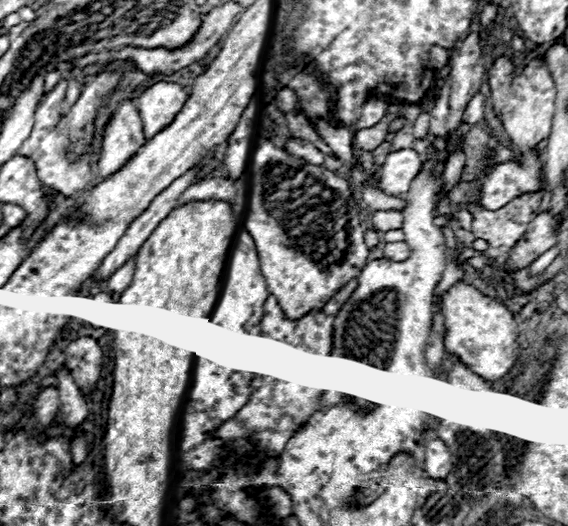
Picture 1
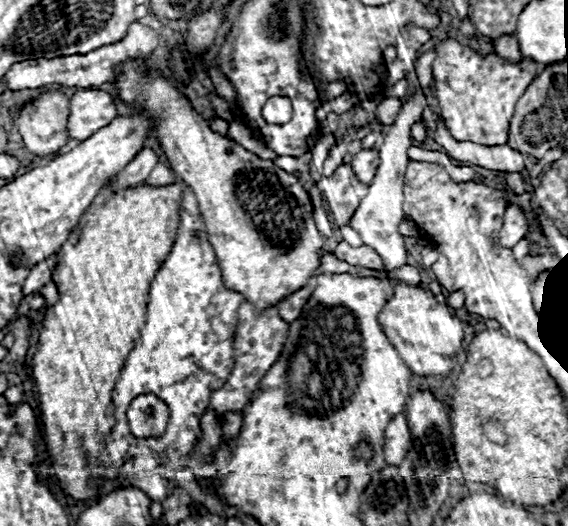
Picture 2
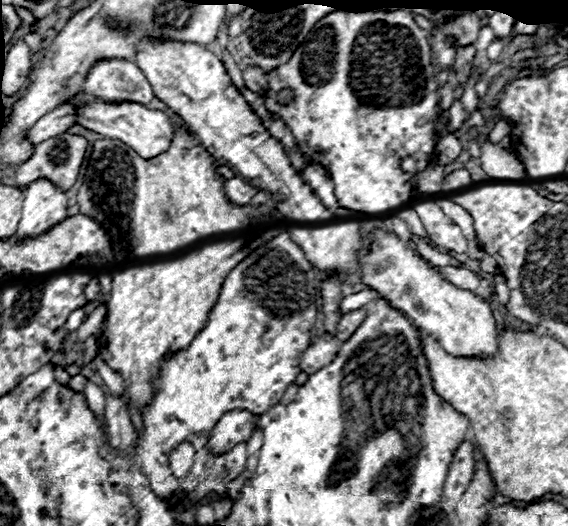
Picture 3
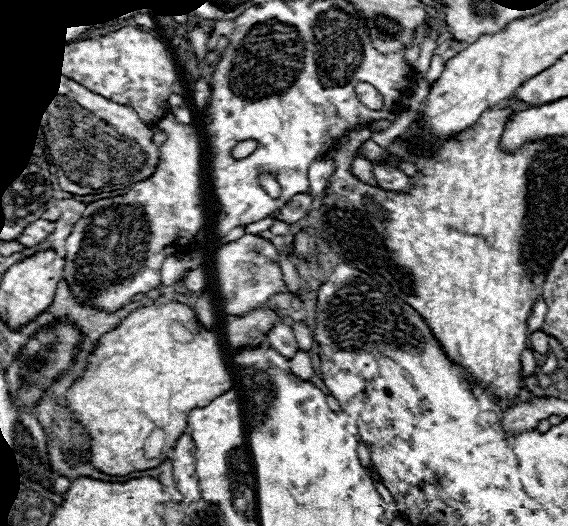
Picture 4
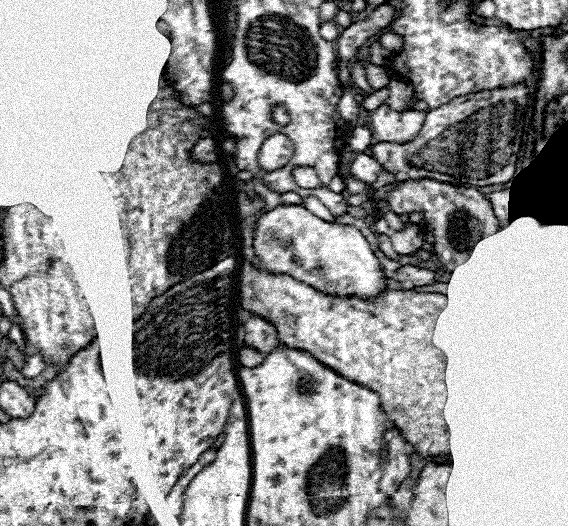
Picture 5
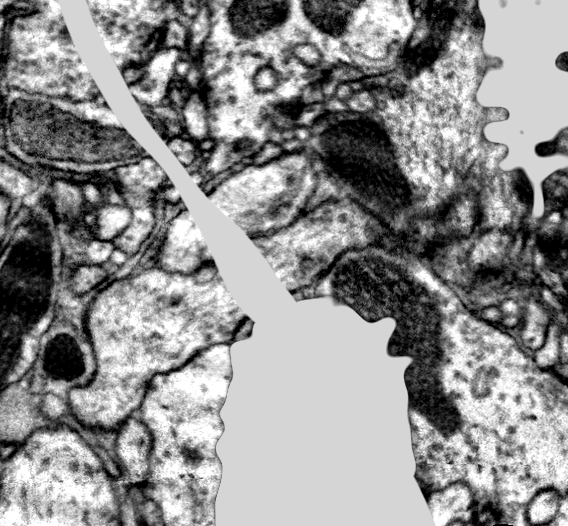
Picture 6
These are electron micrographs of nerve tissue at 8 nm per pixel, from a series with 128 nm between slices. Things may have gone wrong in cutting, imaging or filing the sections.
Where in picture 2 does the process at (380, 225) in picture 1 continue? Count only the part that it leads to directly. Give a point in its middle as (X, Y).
(343, 191)

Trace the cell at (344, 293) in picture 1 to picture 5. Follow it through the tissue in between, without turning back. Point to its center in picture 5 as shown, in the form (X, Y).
(261, 335)

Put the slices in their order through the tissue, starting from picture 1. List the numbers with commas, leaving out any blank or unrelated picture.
1, 2, 3, 4, 5, 6

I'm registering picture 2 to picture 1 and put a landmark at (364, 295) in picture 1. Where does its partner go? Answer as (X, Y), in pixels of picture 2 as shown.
(331, 310)

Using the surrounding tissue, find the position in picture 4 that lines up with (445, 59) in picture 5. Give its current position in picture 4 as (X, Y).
(141, 66)

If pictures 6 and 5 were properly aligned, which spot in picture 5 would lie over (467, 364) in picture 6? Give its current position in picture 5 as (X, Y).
(72, 408)

